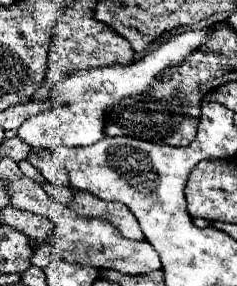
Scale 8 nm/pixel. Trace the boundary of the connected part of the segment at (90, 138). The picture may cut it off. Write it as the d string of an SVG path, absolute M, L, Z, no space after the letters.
M206 26L202 30L192 30L186 34L180 34L164 44L158 46L158 50L146 54L142 60L130 64L130 66L106 66L106 68L94 68L94 70L80 70L70 74L60 88L58 88L58 98L66 104L60 106L52 112L44 112L38 116L28 118L20 128L18 136L28 144L28 146L38 146L38 148L76 148L76 146L90 146L104 138L104 116L106 110L120 102L126 96L140 94L148 88L152 88L156 76L170 66L176 66L182 62L186 56L190 56L214 30L214 26Z

